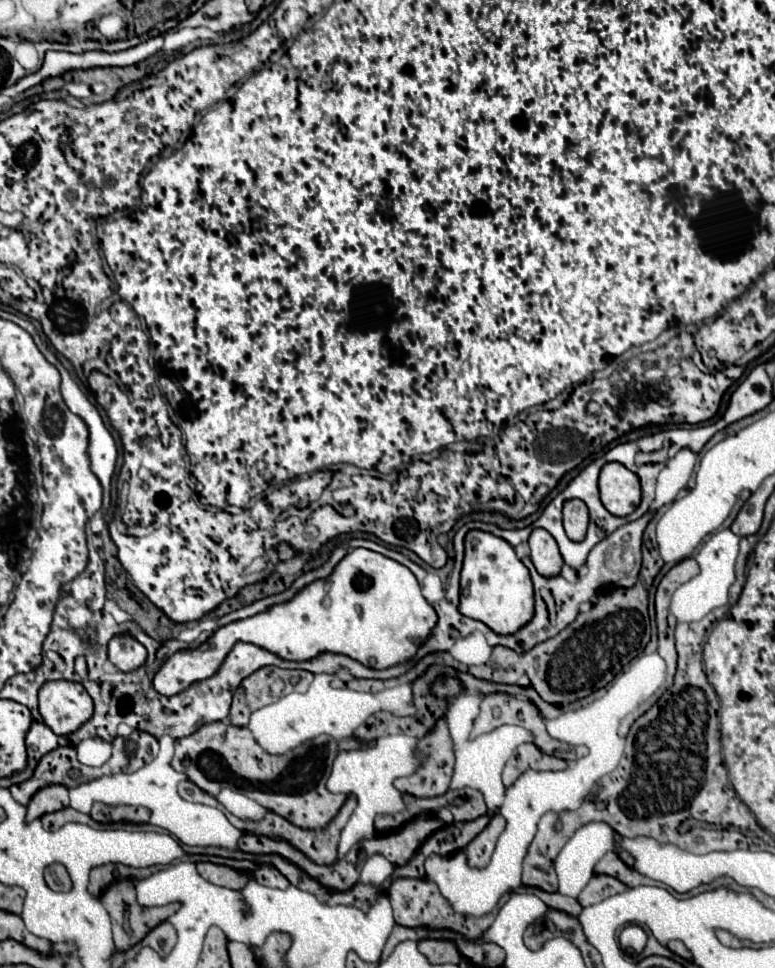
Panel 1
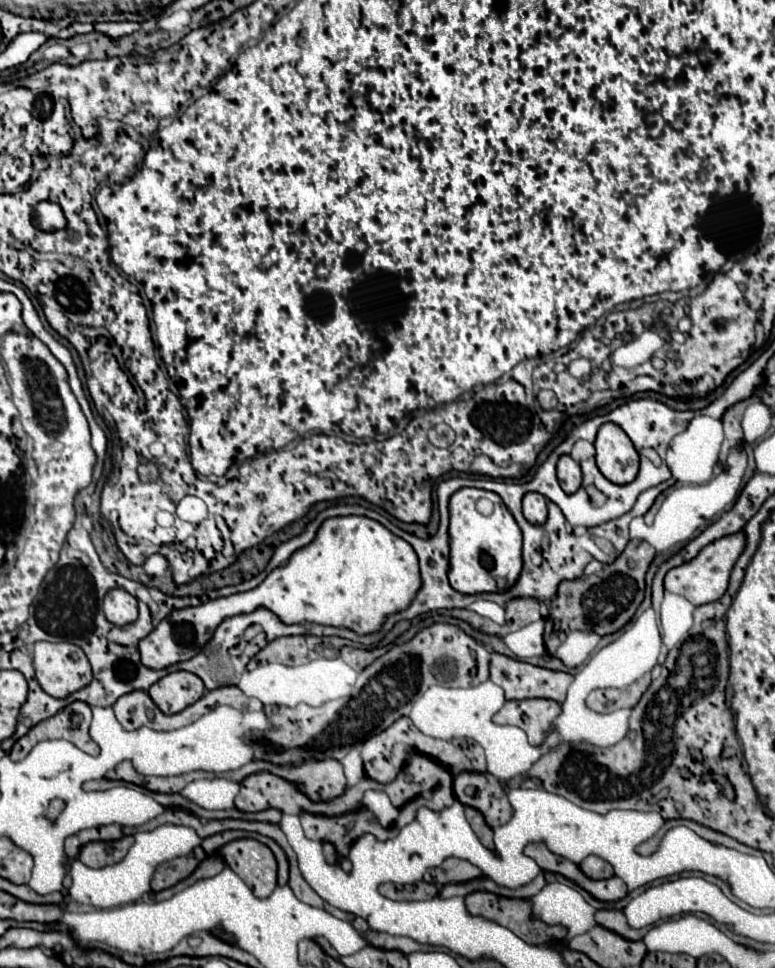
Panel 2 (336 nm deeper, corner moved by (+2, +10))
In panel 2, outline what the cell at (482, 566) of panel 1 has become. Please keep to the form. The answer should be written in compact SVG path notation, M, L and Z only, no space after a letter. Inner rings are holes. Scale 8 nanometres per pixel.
M461 488L449 500L451 524L451 568L449 582L461 594L505 592L517 582L521 560L521 530L503 504L503 500L487 490Z

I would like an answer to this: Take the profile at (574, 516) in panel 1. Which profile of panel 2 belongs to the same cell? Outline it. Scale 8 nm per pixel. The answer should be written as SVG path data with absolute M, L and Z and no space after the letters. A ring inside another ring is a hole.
M563 456L557 462L557 478L565 494L575 494L581 488L581 468L571 456Z

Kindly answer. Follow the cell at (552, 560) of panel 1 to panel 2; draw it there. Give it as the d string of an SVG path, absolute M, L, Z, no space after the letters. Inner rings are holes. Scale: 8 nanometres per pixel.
M529 492L523 498L523 516L531 522L531 524L545 524L547 522L547 500L537 494L537 492Z

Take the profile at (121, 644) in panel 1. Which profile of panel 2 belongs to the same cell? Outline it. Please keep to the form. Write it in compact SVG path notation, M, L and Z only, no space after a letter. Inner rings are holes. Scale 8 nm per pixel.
M111 590L105 596L105 618L115 626L127 626L137 620L137 598L125 590Z

